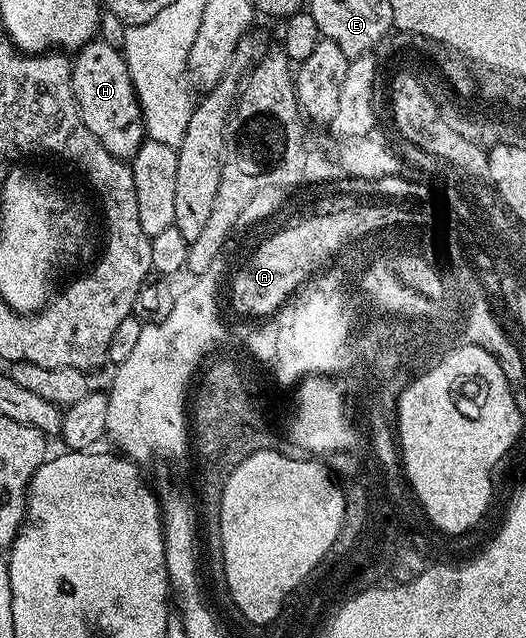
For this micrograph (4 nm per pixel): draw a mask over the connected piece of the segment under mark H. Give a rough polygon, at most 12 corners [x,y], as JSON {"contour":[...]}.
{"contour":[[121,50],[73,56],[72,93],[88,129],[133,160],[146,121]]}

